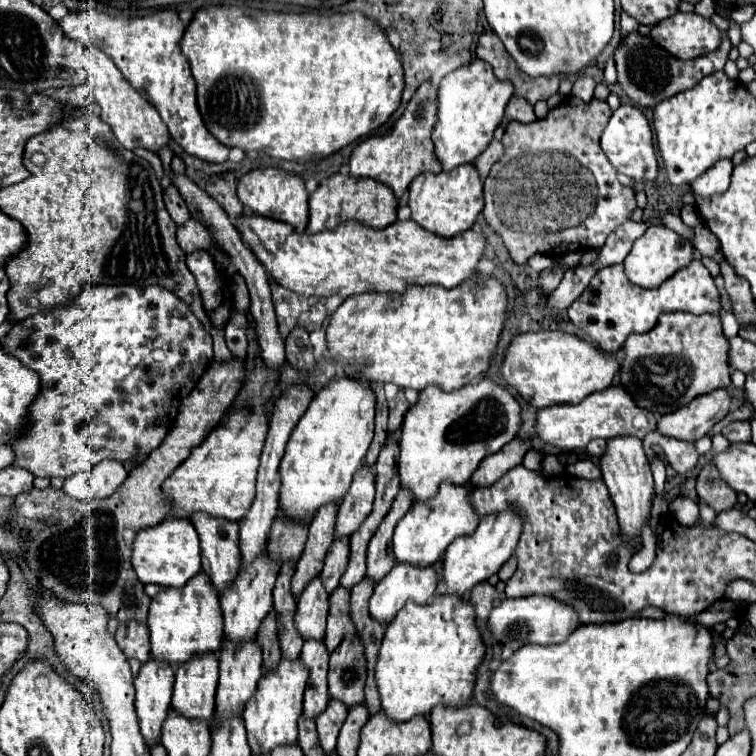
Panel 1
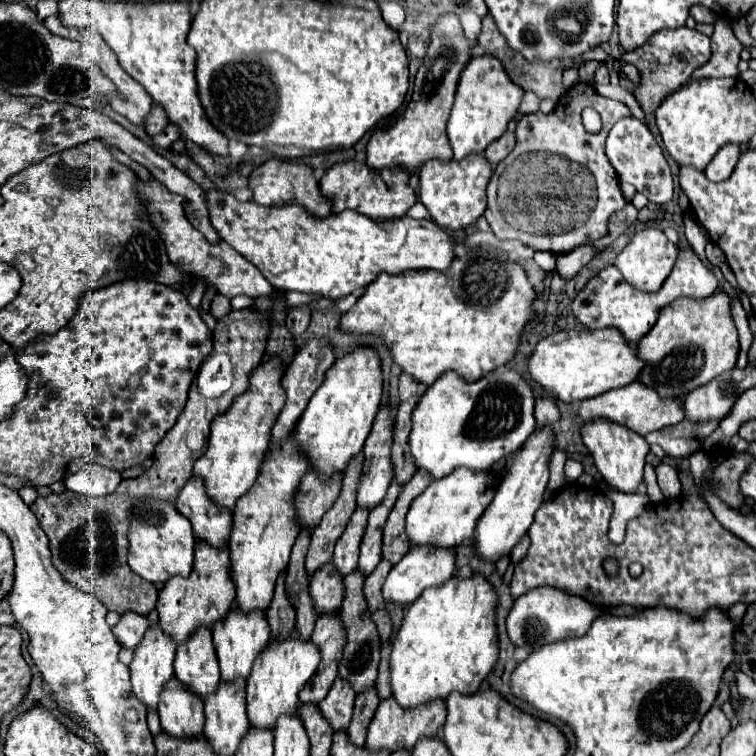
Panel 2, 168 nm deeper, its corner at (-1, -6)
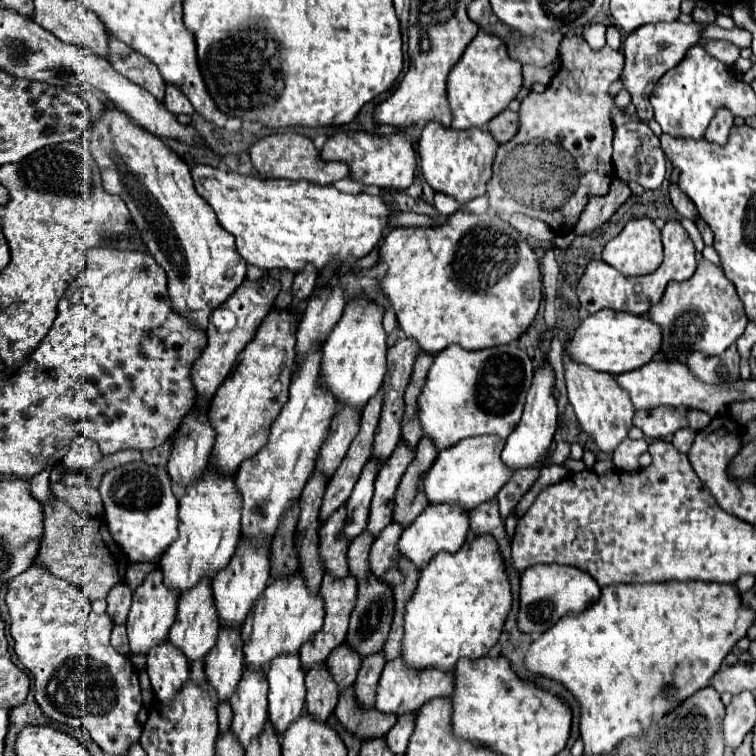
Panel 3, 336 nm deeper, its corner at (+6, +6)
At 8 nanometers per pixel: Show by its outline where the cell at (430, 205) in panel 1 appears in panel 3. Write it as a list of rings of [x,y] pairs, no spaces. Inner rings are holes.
[[[428,122],[422,130],[422,138],[418,142],[422,174],[426,182],[436,190],[454,196],[460,204],[482,196],[486,192],[486,184],[492,178],[492,164],[496,158],[498,142],[486,128],[470,128],[470,130],[454,130],[442,128],[440,122]]]

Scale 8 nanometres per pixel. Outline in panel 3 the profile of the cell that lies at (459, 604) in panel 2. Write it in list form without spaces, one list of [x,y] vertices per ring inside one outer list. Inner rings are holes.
[[[490,534],[476,536],[456,552],[440,552],[424,568],[414,596],[406,604],[406,624],[402,640],[402,658],[414,668],[442,668],[452,670],[458,658],[480,658],[498,642],[504,620],[512,608],[512,586],[506,574],[506,564],[496,540]]]

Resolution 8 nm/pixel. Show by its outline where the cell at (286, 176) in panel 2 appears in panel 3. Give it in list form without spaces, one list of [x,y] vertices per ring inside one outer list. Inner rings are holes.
[[[282,132],[272,134],[258,140],[248,150],[250,160],[258,172],[264,172],[272,178],[288,178],[288,180],[312,180],[316,184],[334,184],[350,174],[350,168],[344,162],[326,162],[322,160],[320,152],[316,150],[314,142],[296,132]]]

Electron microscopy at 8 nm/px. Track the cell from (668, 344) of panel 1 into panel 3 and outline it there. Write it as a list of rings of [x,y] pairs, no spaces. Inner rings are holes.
[[[700,260],[692,278],[684,282],[670,282],[666,292],[654,308],[648,312],[650,320],[662,326],[664,342],[662,354],[666,360],[686,362],[688,352],[700,350],[710,356],[722,354],[736,338],[744,332],[748,320],[744,314],[744,304],[736,294],[734,284],[726,280],[722,268],[708,260]]]

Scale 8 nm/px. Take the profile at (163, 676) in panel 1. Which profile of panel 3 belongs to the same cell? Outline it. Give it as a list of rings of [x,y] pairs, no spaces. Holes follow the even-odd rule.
[[[160,568],[152,570],[132,594],[132,608],[130,608],[128,622],[126,622],[130,654],[138,654],[138,652],[148,654],[152,646],[168,638],[168,630],[174,624],[174,616],[176,616],[176,606],[178,606],[178,592],[174,592],[170,586],[164,584],[164,576]]]

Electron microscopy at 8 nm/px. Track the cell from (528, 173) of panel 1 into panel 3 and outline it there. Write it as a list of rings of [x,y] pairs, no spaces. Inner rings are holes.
[[[564,36],[558,56],[560,70],[542,94],[528,94],[522,100],[518,134],[498,148],[488,198],[490,208],[504,220],[522,212],[562,234],[576,226],[588,198],[606,194],[614,180],[614,98],[606,90],[620,78],[624,56],[610,46],[592,50],[582,36]]]

